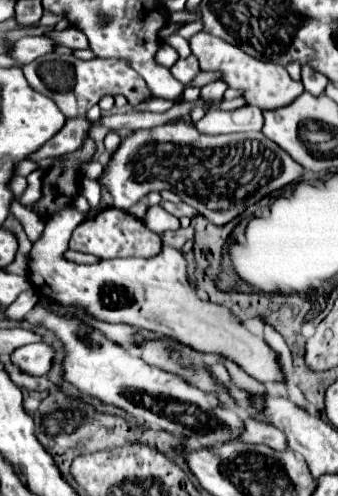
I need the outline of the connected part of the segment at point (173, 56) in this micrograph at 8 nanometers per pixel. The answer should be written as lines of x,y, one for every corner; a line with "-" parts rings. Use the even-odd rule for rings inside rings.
161,43
159,51
157,51
157,63
161,63
163,67
171,67
171,65
173,65
177,59
179,59
177,51
175,51
171,45

